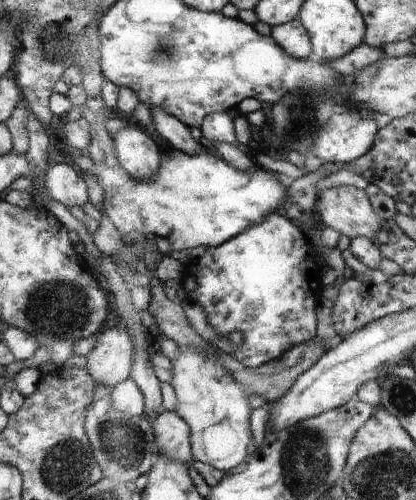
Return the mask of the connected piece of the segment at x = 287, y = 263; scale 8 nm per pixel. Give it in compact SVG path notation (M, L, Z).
M275 210L269 212L249 231L217 247L207 247L200 260L195 275L195 296L189 300L205 310L207 322L219 337L231 332L239 332L243 336L241 344L235 345L232 354L243 366L257 368L283 356L292 346L321 336L321 270L324 263L320 259L315 240L311 238L311 232L287 216L282 216Z

